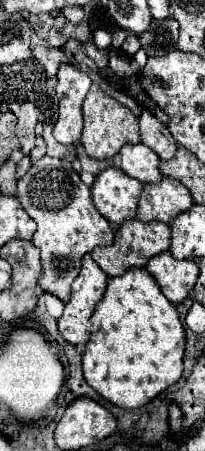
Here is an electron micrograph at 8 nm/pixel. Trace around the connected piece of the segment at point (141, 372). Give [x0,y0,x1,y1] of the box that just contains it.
[83,268,185,410]

